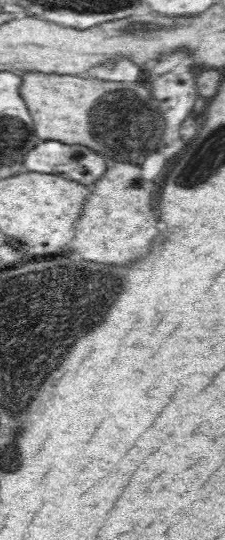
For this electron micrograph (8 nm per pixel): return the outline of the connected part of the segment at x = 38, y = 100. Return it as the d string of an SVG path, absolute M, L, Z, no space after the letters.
M19 74L22 78L19 93L27 102L37 138L85 146L123 164L141 165L149 154L159 148L166 120L159 108L161 102L154 97L149 84L143 84L143 80L107 82L73 74Z

